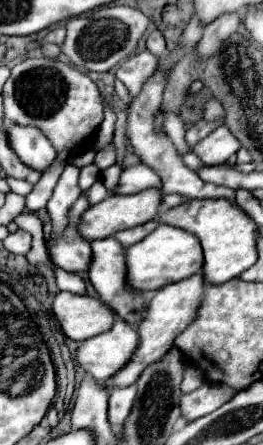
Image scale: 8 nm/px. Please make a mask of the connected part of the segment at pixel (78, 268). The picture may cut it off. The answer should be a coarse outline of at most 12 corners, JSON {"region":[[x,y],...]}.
{"region":[[81,195],[69,213],[69,225],[51,249],[55,265],[87,273],[91,245],[79,237],[77,221],[89,207]]}

